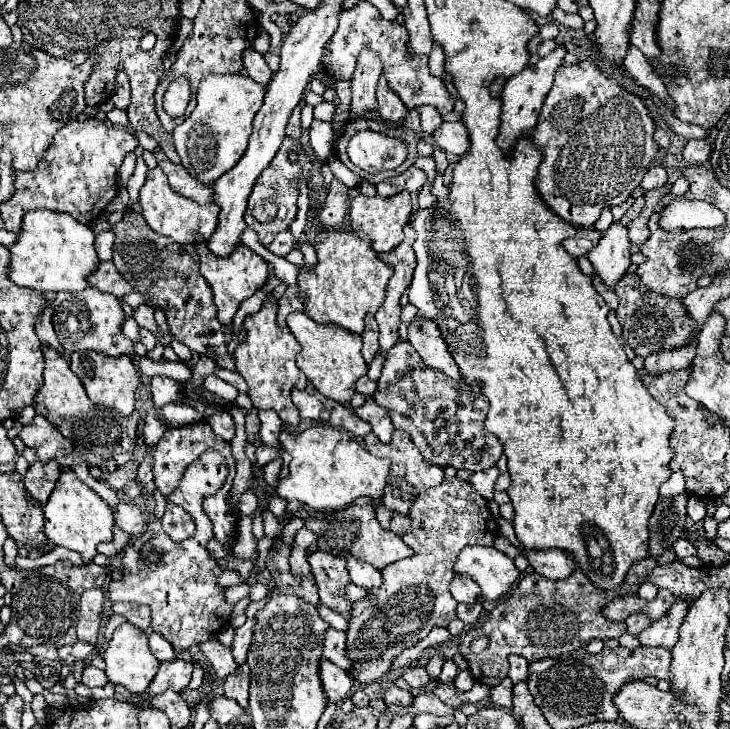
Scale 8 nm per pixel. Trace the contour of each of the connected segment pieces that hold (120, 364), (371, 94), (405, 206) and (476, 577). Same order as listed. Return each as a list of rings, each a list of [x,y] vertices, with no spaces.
[[[75,351],[69,361],[73,373],[81,379],[87,389],[87,395],[93,403],[115,409],[123,415],[131,415],[135,409],[135,391],[139,387],[139,373],[131,361],[131,357],[109,357],[97,351]]]
[[[361,51],[359,53],[359,61],[353,73],[353,101],[351,101],[351,109],[353,115],[351,119],[357,119],[359,111],[369,111],[369,109],[377,109],[375,103],[375,87],[377,87],[377,79],[383,71],[383,63],[381,59],[373,53],[373,51]]]
[[[401,191],[393,197],[365,197],[359,195],[351,201],[351,227],[359,237],[371,237],[377,253],[389,253],[403,241],[403,225],[411,217],[411,197],[409,191]]]
[[[465,547],[453,569],[455,575],[473,579],[481,587],[481,599],[487,603],[505,597],[519,577],[513,561],[495,547]]]

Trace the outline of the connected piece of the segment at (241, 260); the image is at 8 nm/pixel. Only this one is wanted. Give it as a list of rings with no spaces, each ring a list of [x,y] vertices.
[[[205,241],[195,243],[195,247],[199,247],[199,255],[201,255],[201,275],[207,279],[213,291],[213,305],[217,307],[217,319],[221,325],[229,327],[233,323],[233,315],[237,313],[239,305],[267,283],[267,275],[269,275],[267,263],[259,255],[251,253],[251,249],[247,249],[245,245],[239,245],[227,259],[219,259],[211,255],[211,251],[207,251]]]

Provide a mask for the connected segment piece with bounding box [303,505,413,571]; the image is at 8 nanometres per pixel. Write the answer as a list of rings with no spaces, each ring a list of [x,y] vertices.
[[[351,505],[347,509],[341,509],[341,511],[335,511],[331,515],[323,517],[323,519],[305,517],[303,521],[305,521],[305,527],[311,529],[317,535],[317,547],[321,551],[333,553],[333,555],[337,555],[341,559],[343,557],[355,557],[355,559],[373,563],[373,567],[377,567],[379,571],[385,569],[391,563],[399,561],[399,559],[405,559],[405,557],[413,555],[413,551],[403,543],[401,537],[397,537],[391,531],[385,531],[379,525],[371,505],[365,505],[365,507]]]

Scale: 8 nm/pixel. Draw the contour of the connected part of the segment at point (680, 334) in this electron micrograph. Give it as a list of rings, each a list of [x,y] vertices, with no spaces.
[[[625,275],[615,289],[619,299],[617,319],[623,327],[625,343],[641,357],[659,353],[663,349],[679,349],[689,345],[691,337],[699,331],[699,323],[687,313],[687,307],[679,299],[671,299],[643,287],[643,283],[639,281],[641,279],[637,279],[635,275]]]

